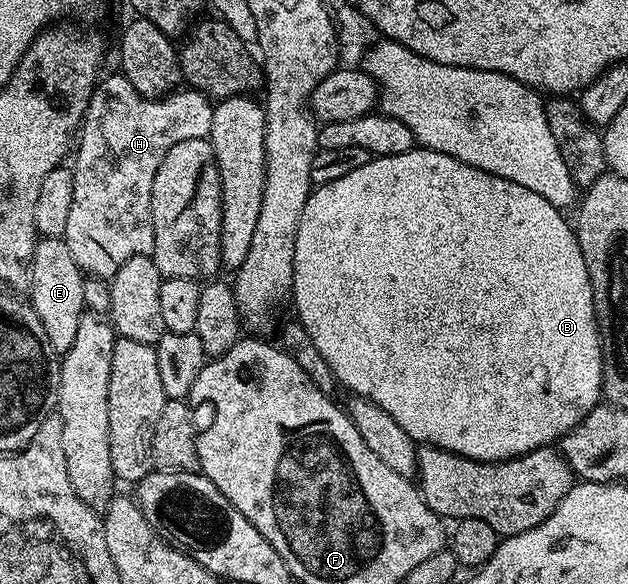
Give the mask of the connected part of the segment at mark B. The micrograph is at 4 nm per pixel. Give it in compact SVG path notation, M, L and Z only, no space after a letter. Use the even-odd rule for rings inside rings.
M414 146L409 152L403 152L397 156L372 156L366 162L366 166L358 166L358 170L345 174L343 178L337 178L335 182L313 187L308 196L306 206L302 206L302 218L298 222L298 234L294 242L294 274L292 275L292 290L290 300L296 303L295 319L305 328L306 333L314 340L314 345L322 354L322 358L329 364L330 370L336 377L337 385L349 388L352 396L361 396L386 410L406 434L415 440L417 445L444 448L447 452L453 452L459 456L465 456L471 460L497 463L502 460L513 460L515 456L525 456L535 448L547 448L555 445L571 428L578 426L590 410L602 400L602 385L604 382L604 355L600 349L600 330L596 326L596 307L592 297L592 283L590 274L586 270L586 262L582 258L580 243L576 237L573 225L564 221L565 213L556 208L542 194L534 194L534 190L526 190L526 186L518 186L518 182L510 182L506 178L498 178L486 170L478 170L474 166L466 166L466 162L458 162L458 158L450 158L450 154L435 152L429 148Z

